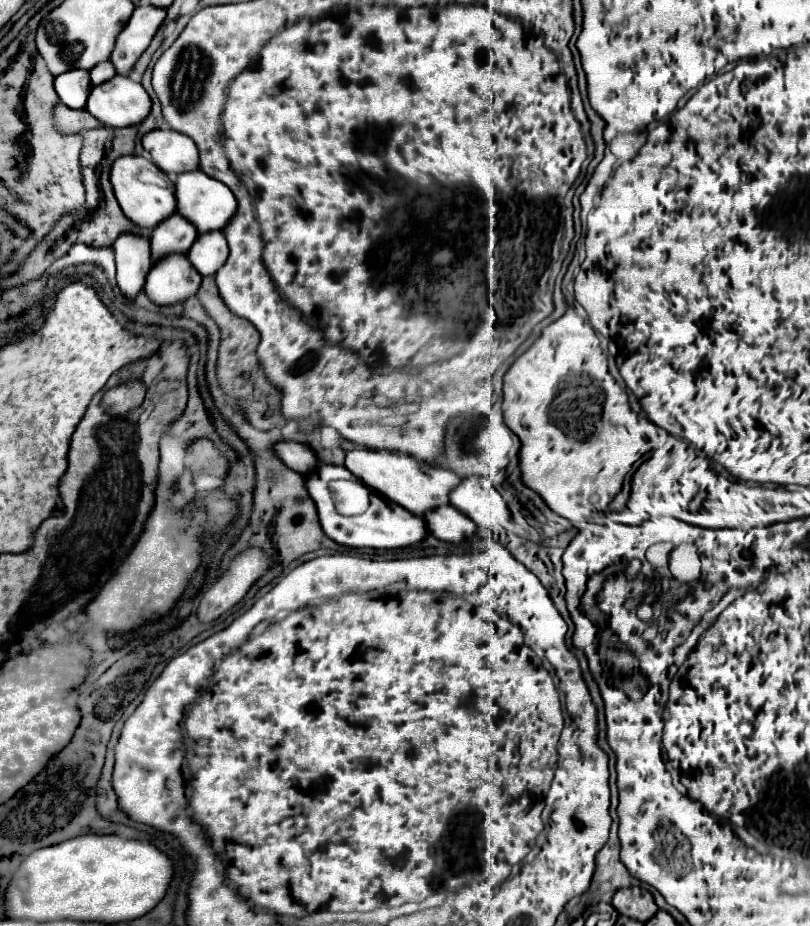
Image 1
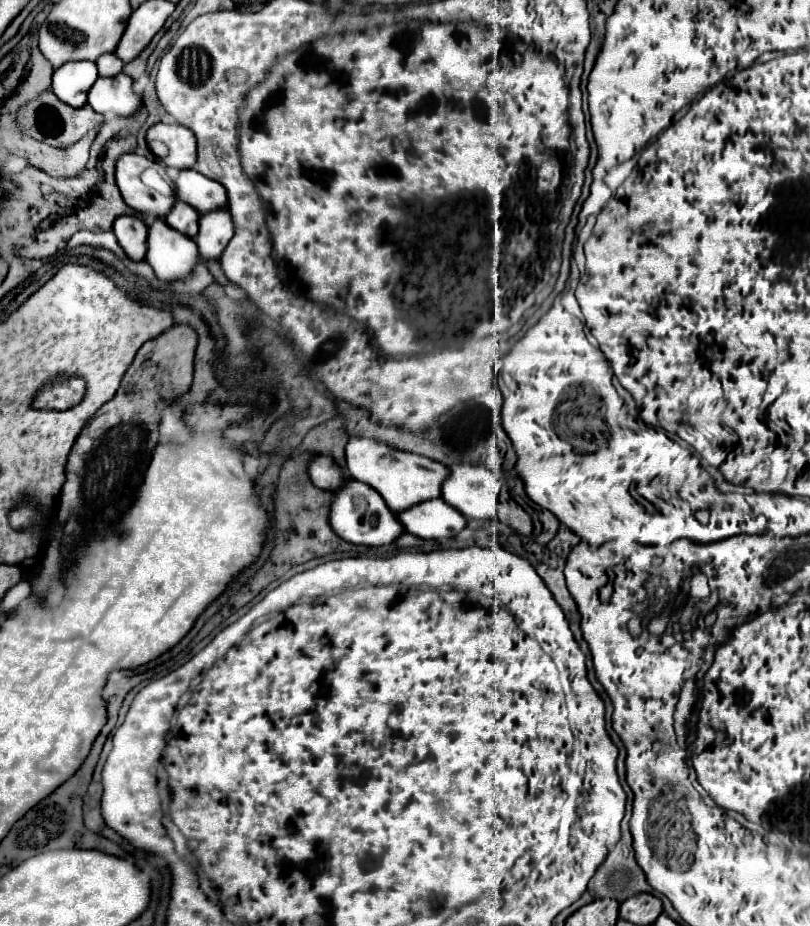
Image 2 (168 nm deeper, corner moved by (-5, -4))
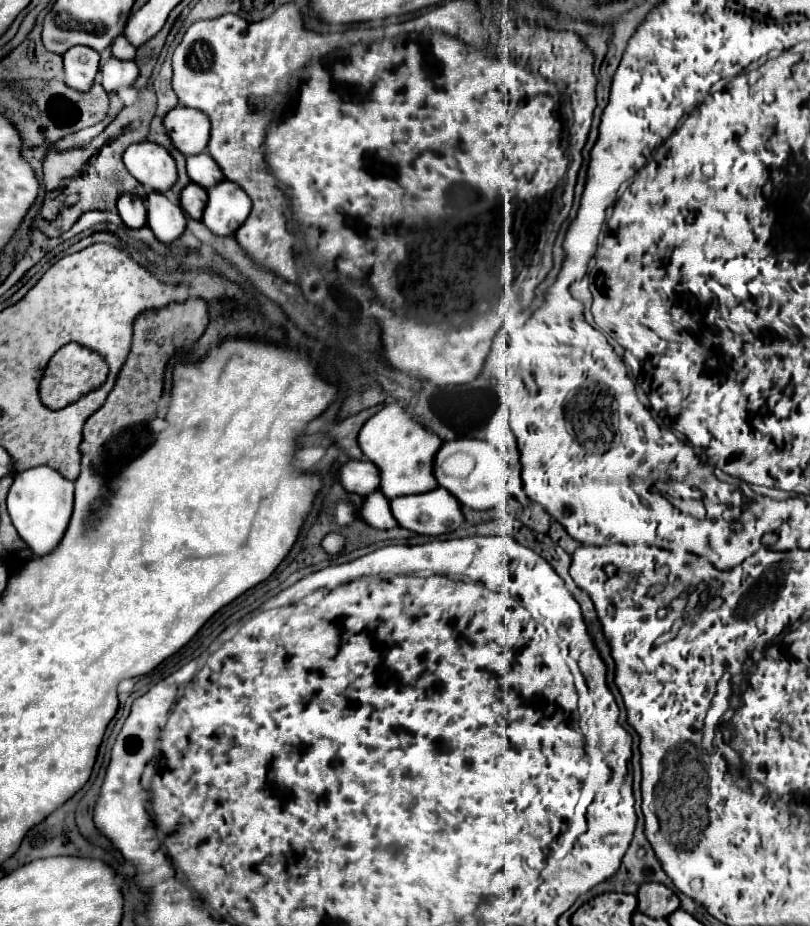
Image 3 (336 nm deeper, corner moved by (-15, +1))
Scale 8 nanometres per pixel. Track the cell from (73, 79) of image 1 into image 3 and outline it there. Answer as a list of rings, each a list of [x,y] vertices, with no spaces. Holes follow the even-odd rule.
[[[71,47],[63,53],[65,83],[73,89],[87,91],[95,83],[99,71],[99,53],[91,47]]]

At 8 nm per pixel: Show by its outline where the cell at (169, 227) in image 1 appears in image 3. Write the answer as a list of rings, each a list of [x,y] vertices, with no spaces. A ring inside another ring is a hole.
[[[189,183],[183,193],[181,193],[181,209],[191,215],[193,219],[201,219],[203,215],[203,209],[205,209],[205,203],[207,203],[207,191],[201,187],[201,185],[195,185],[195,183]]]

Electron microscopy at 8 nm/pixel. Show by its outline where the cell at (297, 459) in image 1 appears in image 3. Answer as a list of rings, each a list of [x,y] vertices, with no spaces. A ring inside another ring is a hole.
[[[355,459],[347,461],[341,467],[339,479],[341,479],[341,485],[349,493],[357,493],[361,497],[367,497],[373,491],[377,491],[379,483],[381,483],[379,469],[375,469],[375,465],[371,461],[355,461]]]

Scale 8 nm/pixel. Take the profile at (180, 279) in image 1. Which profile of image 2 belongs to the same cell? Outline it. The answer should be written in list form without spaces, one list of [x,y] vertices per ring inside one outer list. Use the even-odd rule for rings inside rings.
[[[163,218],[149,224],[149,252],[145,260],[161,282],[187,280],[197,266],[197,258],[197,244],[169,228]]]

